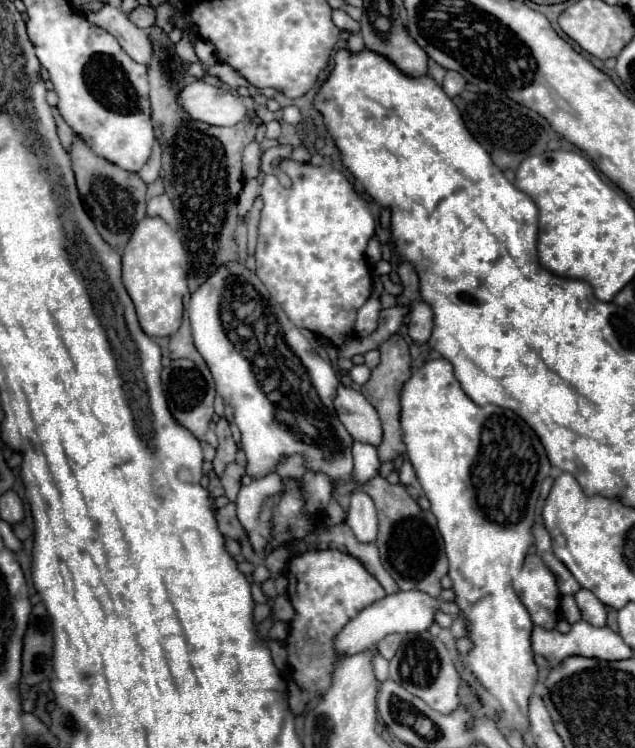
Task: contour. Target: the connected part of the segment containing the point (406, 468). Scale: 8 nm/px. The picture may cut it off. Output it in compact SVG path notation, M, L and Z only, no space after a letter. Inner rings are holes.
M405 457L403 465L401 465L401 469L399 469L399 477L401 477L401 483L403 483L403 485L411 485L411 483L417 481L415 471L413 471L413 465L411 465L411 461L409 461L407 457Z

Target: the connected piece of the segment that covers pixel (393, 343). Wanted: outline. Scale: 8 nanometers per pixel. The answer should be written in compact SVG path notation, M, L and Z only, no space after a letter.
M397 333L393 337L389 337L379 347L379 351L381 351L381 363L373 369L371 379L361 387L361 393L377 409L377 413L381 417L381 423L383 423L383 441L377 447L379 459L381 461L395 461L403 453L403 449L405 449L405 445L401 447L401 443L403 443L403 431L401 431L399 395L401 395L401 389L403 389L403 383L407 383L407 379L411 377L411 357L409 357L407 343Z

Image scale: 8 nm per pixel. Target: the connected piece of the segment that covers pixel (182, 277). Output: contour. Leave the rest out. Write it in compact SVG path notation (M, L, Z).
M149 215L147 219L143 219L143 223L139 223L139 227L135 227L135 235L131 235L123 251L123 285L135 303L141 329L149 337L173 335L179 329L183 315L183 295L187 293L187 255L183 251L183 243L175 227L163 223L163 219L159 217L149 217Z

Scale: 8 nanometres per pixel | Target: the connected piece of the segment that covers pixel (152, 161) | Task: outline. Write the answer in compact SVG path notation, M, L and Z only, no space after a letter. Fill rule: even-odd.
M155 141L153 153L151 153L149 161L143 165L143 169L139 171L139 177L145 183L153 183L159 177L159 169L161 169L161 147L159 147L159 141Z

